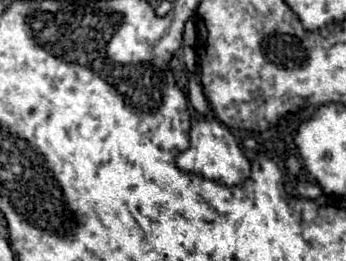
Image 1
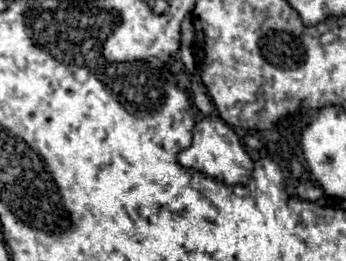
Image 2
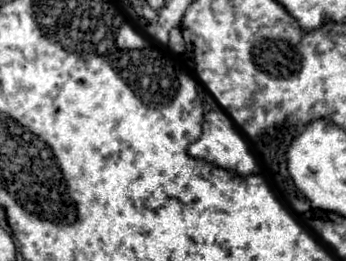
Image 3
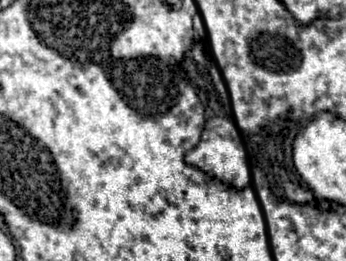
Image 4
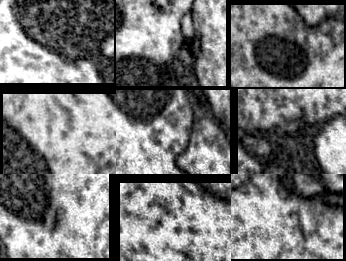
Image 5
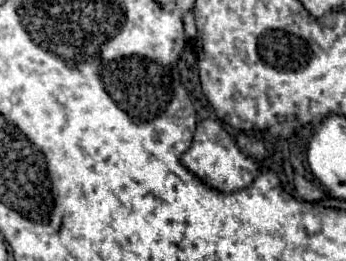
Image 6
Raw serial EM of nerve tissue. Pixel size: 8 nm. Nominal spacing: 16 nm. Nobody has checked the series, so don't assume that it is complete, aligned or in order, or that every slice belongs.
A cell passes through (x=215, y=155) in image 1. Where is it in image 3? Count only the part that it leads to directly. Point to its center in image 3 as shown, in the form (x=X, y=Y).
(x=227, y=144)

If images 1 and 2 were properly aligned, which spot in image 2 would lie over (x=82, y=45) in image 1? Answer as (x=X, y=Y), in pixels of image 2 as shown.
(x=79, y=45)

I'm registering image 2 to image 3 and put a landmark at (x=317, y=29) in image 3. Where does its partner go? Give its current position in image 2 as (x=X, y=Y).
(x=319, y=21)

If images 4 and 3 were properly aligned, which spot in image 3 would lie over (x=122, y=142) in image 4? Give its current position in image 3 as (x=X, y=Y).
(x=125, y=134)

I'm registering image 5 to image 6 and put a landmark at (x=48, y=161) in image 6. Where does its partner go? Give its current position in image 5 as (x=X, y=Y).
(x=50, y=168)

